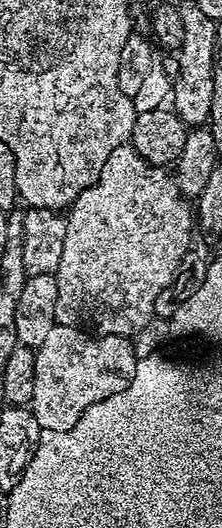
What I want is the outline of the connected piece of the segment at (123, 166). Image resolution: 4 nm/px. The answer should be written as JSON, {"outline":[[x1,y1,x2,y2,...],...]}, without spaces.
{"outline":[[129,145,112,149,108,161,104,161,104,169,100,169,98,180,88,189,84,189,84,193,80,193,80,197,76,197,76,201,71,203,68,208,64,254,60,256,60,265,56,272,58,281,58,292,56,293,57,326,78,327,82,331,88,331,95,335,125,335,127,337,137,335,140,329,144,329,144,325,148,325,148,321,154,315,156,297,160,297,160,293,170,284,180,261,186,256,187,251,191,250,190,234,195,234,195,231,195,212,192,210,191,204,179,193,178,186,168,174,167,168,154,167,148,161,144,161]]}

